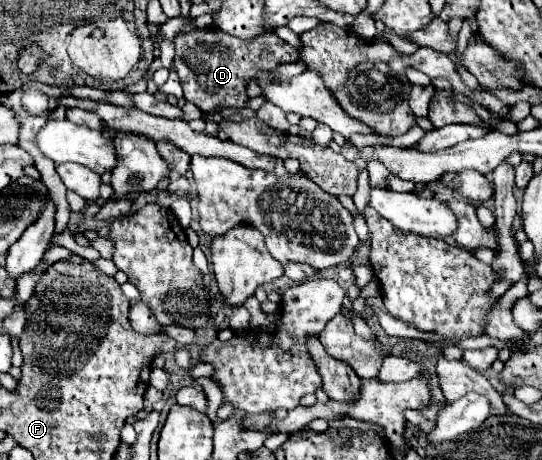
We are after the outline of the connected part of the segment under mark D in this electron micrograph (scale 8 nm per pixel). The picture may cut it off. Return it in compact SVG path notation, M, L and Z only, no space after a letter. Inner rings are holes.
M194 28L190 32L180 32L174 38L174 62L172 68L178 74L178 80L184 88L186 102L192 102L202 112L212 112L214 108L244 108L248 102L246 84L252 80L254 72L266 68L278 68L286 62L298 60L298 50L278 38L274 32L266 32L262 36L262 48L254 48L248 40L234 38L230 34L218 32L214 28ZM248 46L248 48L246 48Z

